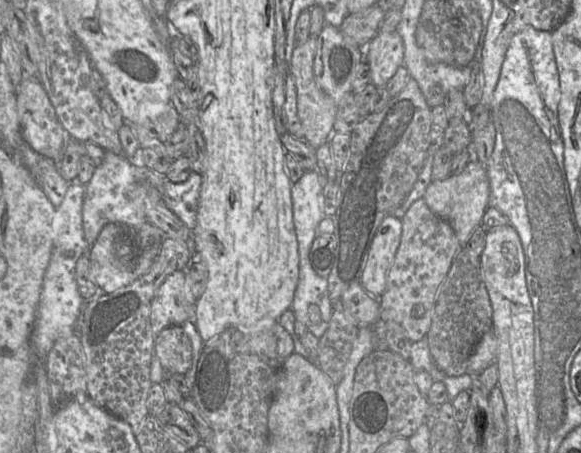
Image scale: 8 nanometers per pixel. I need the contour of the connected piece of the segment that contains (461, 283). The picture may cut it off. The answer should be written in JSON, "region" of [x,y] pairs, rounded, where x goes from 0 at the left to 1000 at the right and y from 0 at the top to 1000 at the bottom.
{"region":[[[728,439],[706,455],[690,490],[688,539],[664,609],[664,636],[649,658],[654,706],[687,715],[709,755],[733,746],[744,792],[768,828],[806,826],[807,795],[819,764],[847,728],[849,682],[830,614],[824,563],[793,541],[775,494],[742,466]]]}

